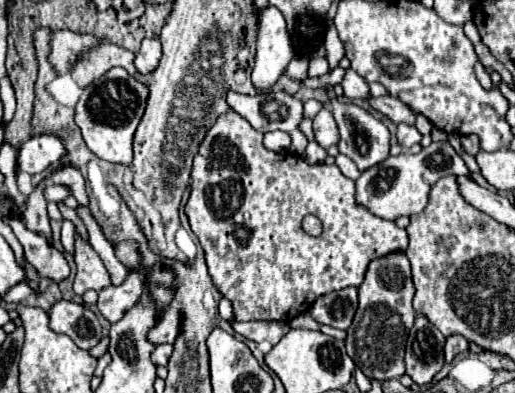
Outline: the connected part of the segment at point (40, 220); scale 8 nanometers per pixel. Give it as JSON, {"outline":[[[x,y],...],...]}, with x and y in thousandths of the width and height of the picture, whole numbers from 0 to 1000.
{"outline":[[[78,463],[66,478],[66,489],[54,499],[54,519],[43,534],[43,550],[47,550],[47,575],[58,590],[85,601],[93,621],[101,621],[101,580],[97,580],[97,555],[89,545],[89,509],[82,494],[85,478],[89,478],[89,463]]]}

